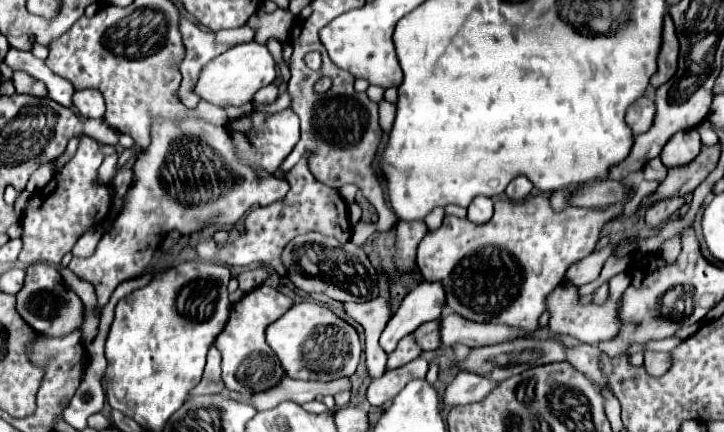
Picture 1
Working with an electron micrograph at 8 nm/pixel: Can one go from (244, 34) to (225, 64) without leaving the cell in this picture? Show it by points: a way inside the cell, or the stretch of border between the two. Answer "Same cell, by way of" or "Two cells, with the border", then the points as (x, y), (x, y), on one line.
Two cells, with the border (201, 99), (199, 95), (196, 95), (195, 88), (196, 81), (198, 81), (203, 68), (224, 51), (229, 50), (229, 48), (254, 41)

